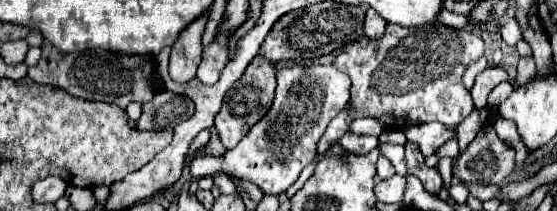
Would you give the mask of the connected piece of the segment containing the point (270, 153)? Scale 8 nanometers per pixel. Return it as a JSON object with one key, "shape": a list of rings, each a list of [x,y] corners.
{"shape":[[[284,66],[278,72],[278,86],[276,86],[276,96],[274,96],[274,104],[268,110],[268,114],[256,122],[256,126],[252,126],[252,130],[248,130],[248,134],[242,138],[242,142],[232,148],[226,150],[226,154],[222,156],[206,156],[206,158],[194,158],[190,164],[190,174],[192,178],[202,178],[202,176],[212,176],[212,174],[228,174],[228,176],[238,176],[240,180],[248,180],[252,184],[256,184],[258,188],[262,188],[264,194],[280,194],[284,192],[288,186],[292,186],[298,178],[298,174],[302,172],[302,168],[312,162],[312,158],[316,156],[316,144],[322,138],[326,126],[330,124],[330,120],[342,112],[346,108],[346,104],[350,102],[350,78],[348,74],[338,72],[334,66]]]}

